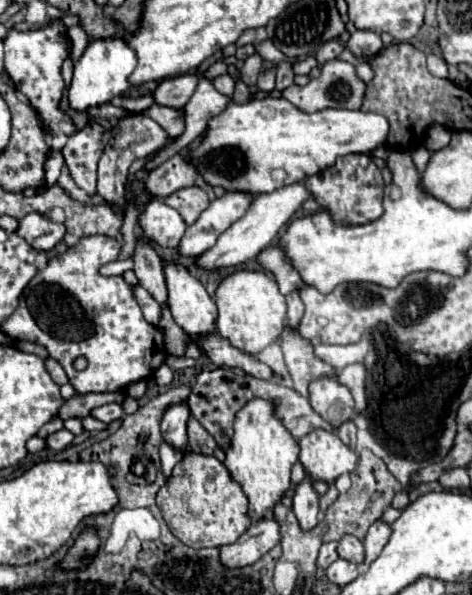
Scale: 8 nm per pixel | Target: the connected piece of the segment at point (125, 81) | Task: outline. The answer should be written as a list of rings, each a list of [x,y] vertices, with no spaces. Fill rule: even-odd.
[[[121,36],[113,38],[95,38],[87,44],[83,56],[75,64],[73,70],[73,82],[69,88],[69,104],[71,108],[85,112],[89,106],[105,104],[115,96],[121,96],[123,92],[129,90],[129,76],[137,66],[137,56],[135,50],[129,46],[129,42]]]

